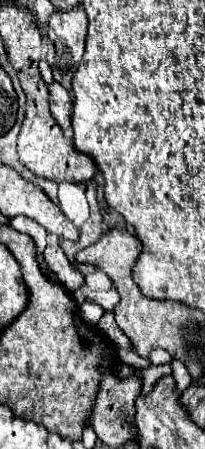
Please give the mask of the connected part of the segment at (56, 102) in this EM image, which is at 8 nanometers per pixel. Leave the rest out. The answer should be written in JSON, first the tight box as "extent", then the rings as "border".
{"extent":[48,82,72,130],"border":[[[52,82],[48,86],[48,92],[50,92],[50,96],[48,96],[50,112],[52,112],[54,120],[60,124],[62,130],[70,130],[70,106],[72,106],[70,94],[58,82]]]}

